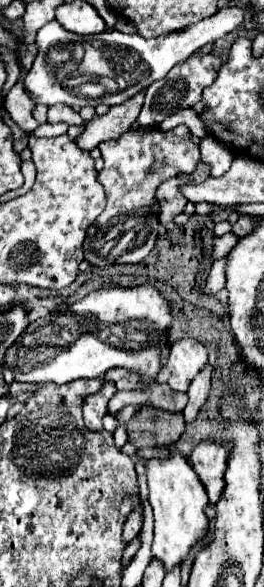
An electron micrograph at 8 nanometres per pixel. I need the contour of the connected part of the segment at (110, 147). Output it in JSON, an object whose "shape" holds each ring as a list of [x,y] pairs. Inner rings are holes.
{"shape":[[[179,125],[171,131],[161,131],[157,127],[151,129],[131,129],[125,135],[121,135],[119,139],[111,139],[111,141],[103,141],[97,145],[101,149],[101,157],[105,161],[105,169],[99,171],[97,181],[103,185],[105,195],[107,195],[107,207],[105,211],[97,217],[97,221],[87,229],[87,237],[85,237],[85,261],[89,261],[91,265],[97,267],[107,267],[113,263],[141,263],[151,249],[155,247],[155,239],[159,235],[159,213],[155,215],[155,191],[157,187],[179,175],[179,173],[191,173],[193,167],[199,163],[201,153],[199,153],[199,143],[195,139],[191,139],[189,127]],[[161,161],[165,163],[161,169],[153,169],[153,165]]]}

